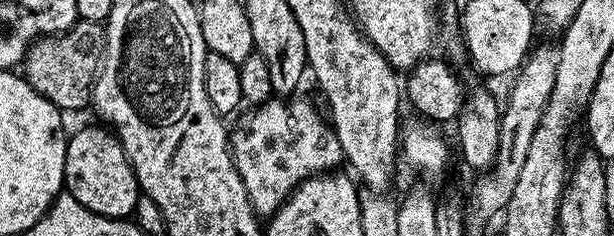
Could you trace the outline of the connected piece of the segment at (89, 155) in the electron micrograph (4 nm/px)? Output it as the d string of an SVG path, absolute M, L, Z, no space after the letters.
M91 125L88 129L79 129L68 136L63 184L66 192L71 193L73 199L77 199L77 203L89 211L102 217L127 219L132 216L141 195L139 181L131 170L123 144L110 128L102 128Z

